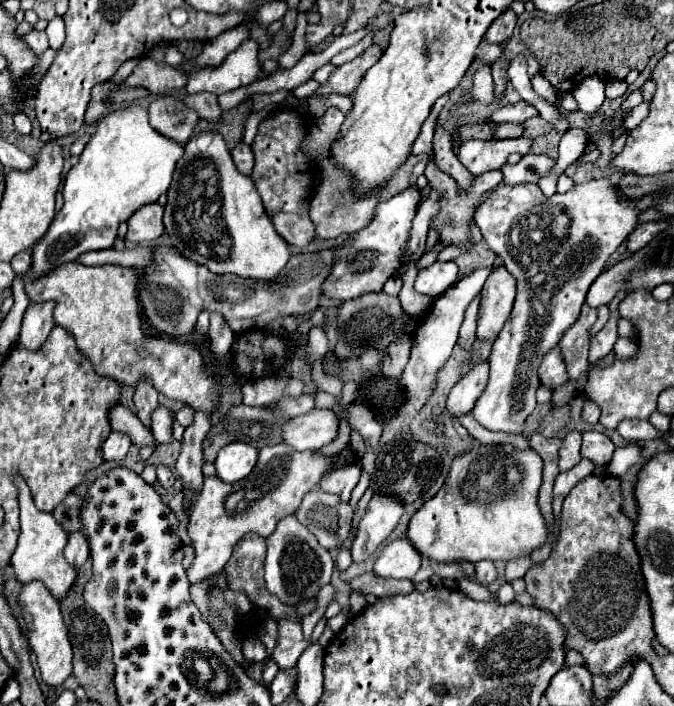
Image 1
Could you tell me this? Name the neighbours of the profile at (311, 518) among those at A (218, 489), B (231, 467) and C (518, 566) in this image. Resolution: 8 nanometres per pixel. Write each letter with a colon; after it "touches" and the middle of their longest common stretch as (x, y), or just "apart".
A: touches (303, 498)
B: apart
C: apart

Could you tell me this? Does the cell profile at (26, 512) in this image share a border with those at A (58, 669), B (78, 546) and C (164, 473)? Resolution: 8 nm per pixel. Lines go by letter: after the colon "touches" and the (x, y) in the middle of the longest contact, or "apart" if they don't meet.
A: touches (43, 585)
B: touches (63, 554)
C: apart

